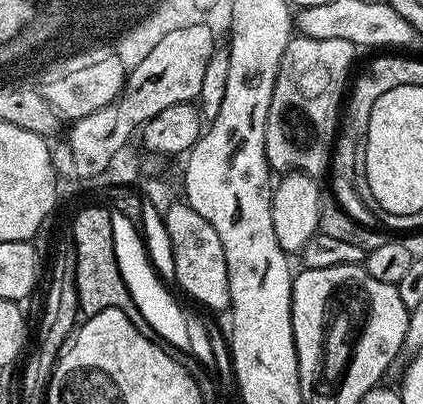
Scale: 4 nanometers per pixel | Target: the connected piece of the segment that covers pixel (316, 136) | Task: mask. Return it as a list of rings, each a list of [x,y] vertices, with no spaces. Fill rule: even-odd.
[[[292,37],[281,56],[265,128],[267,165],[272,171],[312,176],[328,173],[355,54],[357,47],[349,40]]]

